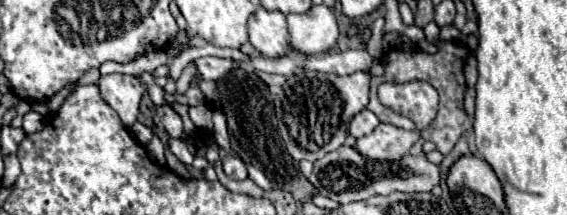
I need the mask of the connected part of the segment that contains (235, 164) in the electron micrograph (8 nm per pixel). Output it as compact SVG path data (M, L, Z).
M228 153L222 155L222 169L224 173L230 177L230 179L236 179L236 181L242 181L248 177L248 171L246 171L246 165L242 159L236 159Z

